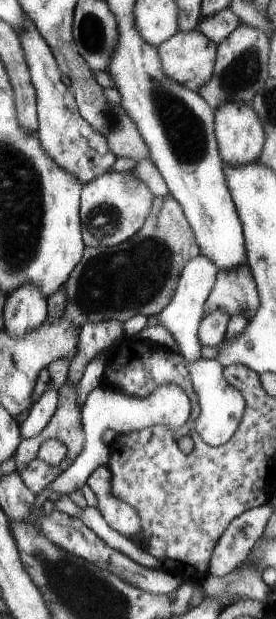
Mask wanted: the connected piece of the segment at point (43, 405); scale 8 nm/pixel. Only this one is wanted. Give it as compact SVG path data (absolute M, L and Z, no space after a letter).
M46 383L40 399L32 405L32 409L28 409L28 413L26 413L28 417L18 423L20 439L24 441L24 439L40 433L44 429L44 425L52 419L56 407L58 407L58 391L50 383Z

